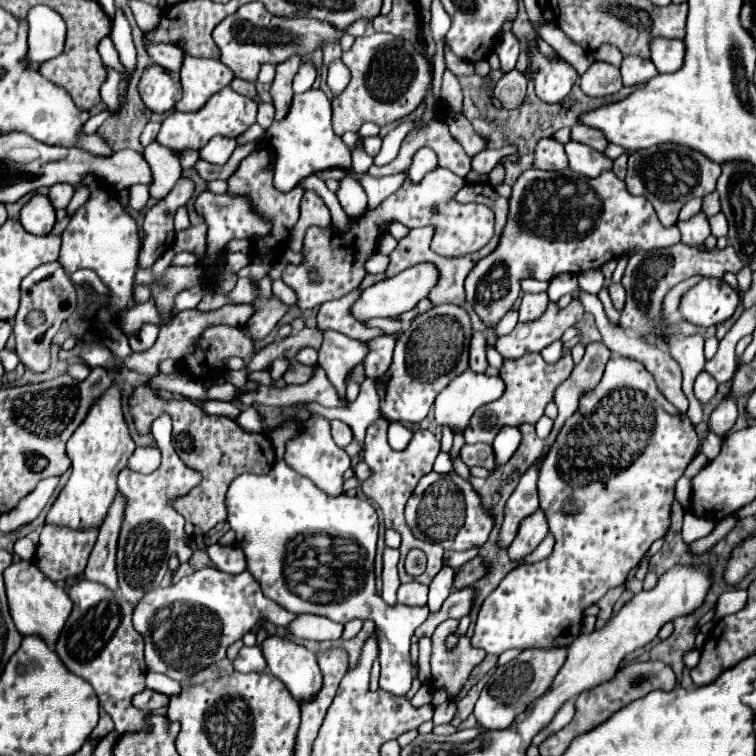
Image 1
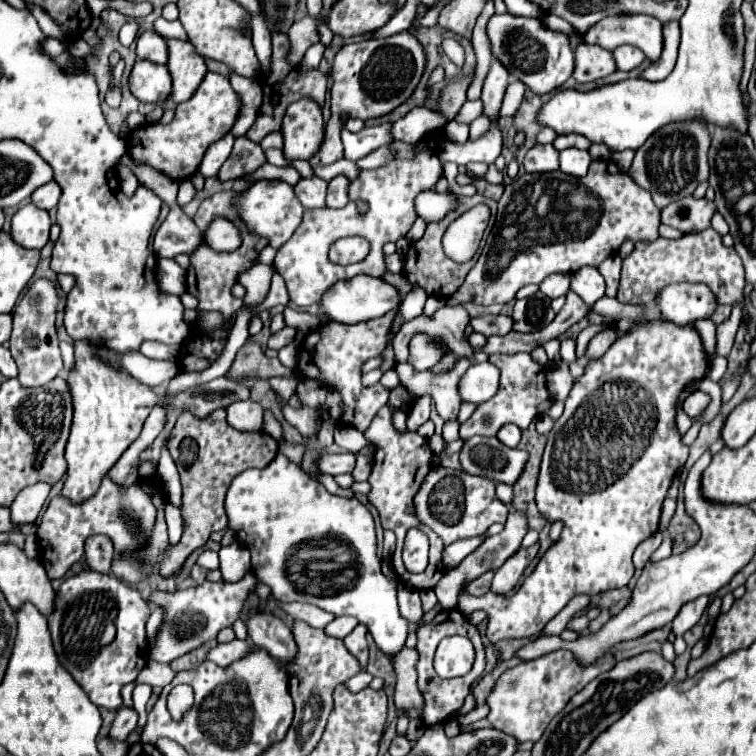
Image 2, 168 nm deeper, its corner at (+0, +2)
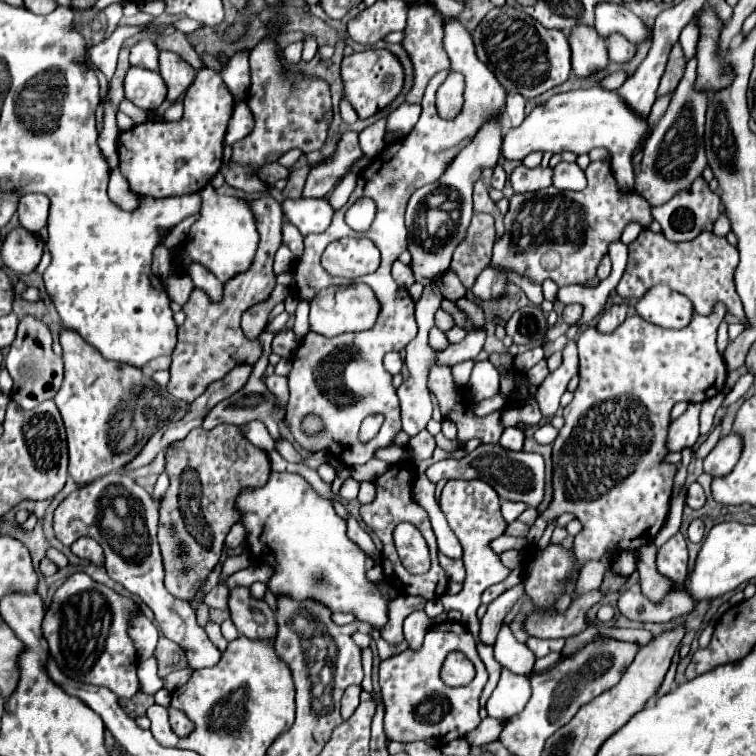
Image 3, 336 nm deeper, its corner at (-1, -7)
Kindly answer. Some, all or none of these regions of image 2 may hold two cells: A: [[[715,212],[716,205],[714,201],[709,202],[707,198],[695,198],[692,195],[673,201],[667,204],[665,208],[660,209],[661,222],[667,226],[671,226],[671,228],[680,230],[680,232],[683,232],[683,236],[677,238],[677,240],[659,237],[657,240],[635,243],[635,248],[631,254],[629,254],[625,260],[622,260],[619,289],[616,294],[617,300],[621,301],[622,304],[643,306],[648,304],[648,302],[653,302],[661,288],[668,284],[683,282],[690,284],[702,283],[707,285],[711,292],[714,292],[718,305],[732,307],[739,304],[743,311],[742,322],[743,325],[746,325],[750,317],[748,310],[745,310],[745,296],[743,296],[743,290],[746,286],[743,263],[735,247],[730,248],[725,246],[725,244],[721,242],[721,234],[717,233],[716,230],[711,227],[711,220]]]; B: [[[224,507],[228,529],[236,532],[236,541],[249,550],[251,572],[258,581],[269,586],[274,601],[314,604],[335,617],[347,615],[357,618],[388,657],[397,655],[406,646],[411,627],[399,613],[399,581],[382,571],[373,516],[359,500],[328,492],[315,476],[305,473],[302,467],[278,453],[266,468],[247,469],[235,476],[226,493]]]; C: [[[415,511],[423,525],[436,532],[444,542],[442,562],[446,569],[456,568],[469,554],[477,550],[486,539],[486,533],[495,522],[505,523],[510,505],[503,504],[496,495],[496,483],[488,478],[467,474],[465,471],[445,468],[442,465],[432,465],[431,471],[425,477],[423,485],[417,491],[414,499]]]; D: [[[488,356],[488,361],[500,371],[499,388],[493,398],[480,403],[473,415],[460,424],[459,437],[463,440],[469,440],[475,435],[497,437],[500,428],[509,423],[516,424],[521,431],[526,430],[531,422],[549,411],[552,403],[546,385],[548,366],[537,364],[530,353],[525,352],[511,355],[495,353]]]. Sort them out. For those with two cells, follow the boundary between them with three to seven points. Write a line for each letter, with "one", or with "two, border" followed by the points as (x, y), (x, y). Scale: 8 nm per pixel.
A: two, border (710, 227), (700, 231), (683, 233)
B: one
C: two, border (485, 534), (456, 539), (444, 545)
D: one

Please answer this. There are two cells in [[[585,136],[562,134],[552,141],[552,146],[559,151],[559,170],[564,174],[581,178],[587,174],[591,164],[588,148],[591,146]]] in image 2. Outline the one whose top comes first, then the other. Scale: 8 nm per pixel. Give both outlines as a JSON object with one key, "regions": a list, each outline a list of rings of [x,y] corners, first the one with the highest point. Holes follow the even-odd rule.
{"regions":[[[[562,134],[561,136],[557,136],[552,141],[552,146],[555,150],[561,152],[561,150],[565,150],[566,148],[578,148],[579,150],[588,150],[589,146],[591,146],[592,142],[590,142],[585,136],[580,136],[579,134]]],[[[566,148],[559,152],[559,170],[564,174],[581,178],[587,174],[591,164],[591,155],[588,150]]]]}

